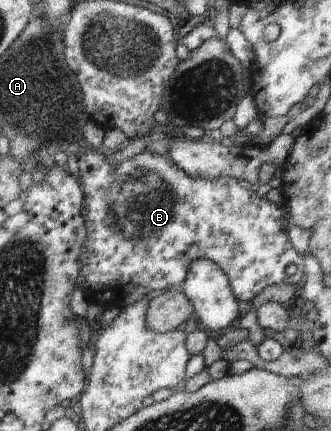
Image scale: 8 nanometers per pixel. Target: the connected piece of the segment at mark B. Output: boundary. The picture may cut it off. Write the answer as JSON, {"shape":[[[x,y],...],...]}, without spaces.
{"shape":[[[147,147],[114,167],[109,164],[109,153],[104,148],[92,148],[77,157],[88,229],[88,239],[80,254],[80,287],[95,293],[94,303],[102,308],[120,307],[136,287],[148,288],[149,292],[182,289],[197,259],[211,259],[217,263],[240,301],[252,301],[259,291],[275,283],[300,286],[303,282],[304,258],[289,245],[285,235],[287,229],[283,229],[283,209],[269,203],[265,196],[259,197],[243,189],[233,177],[193,179],[172,159],[165,159]]]}

